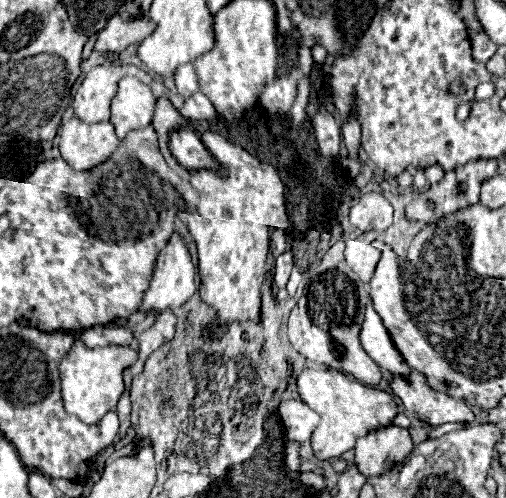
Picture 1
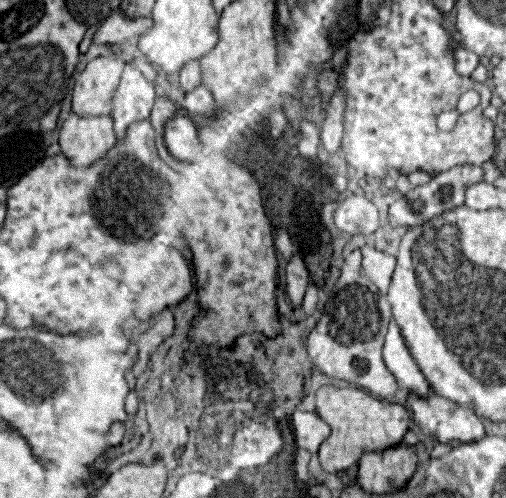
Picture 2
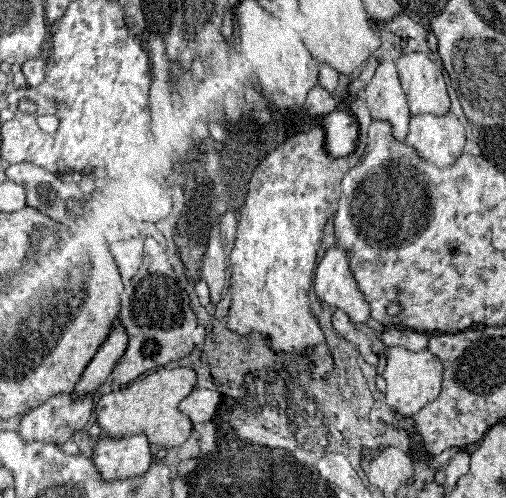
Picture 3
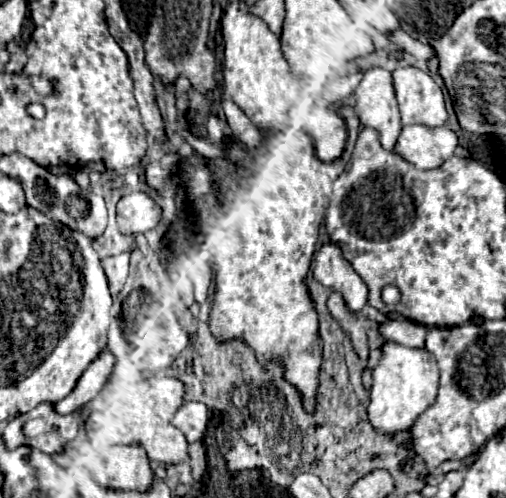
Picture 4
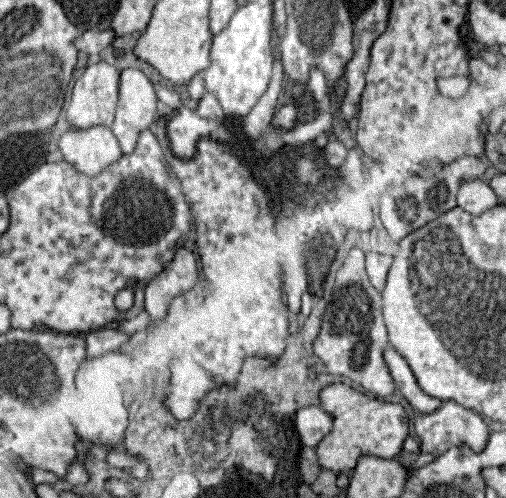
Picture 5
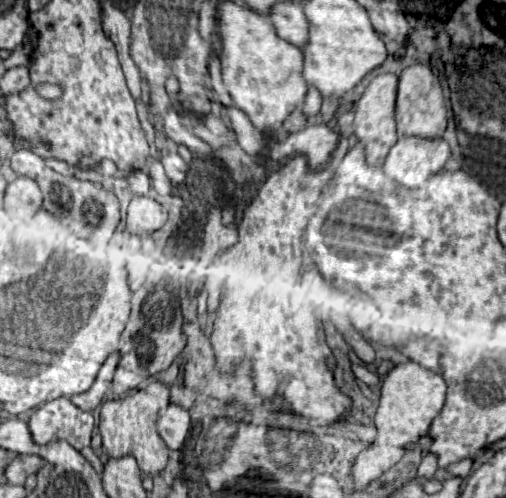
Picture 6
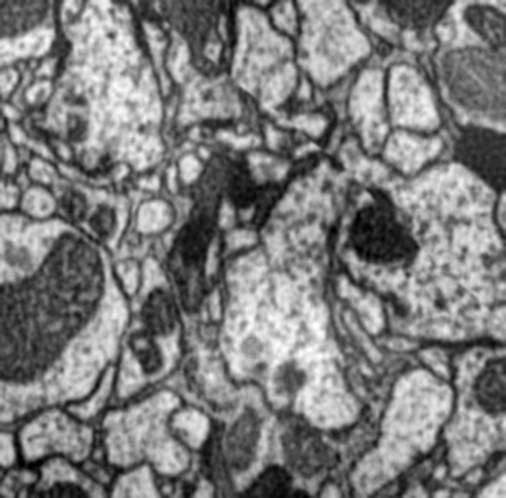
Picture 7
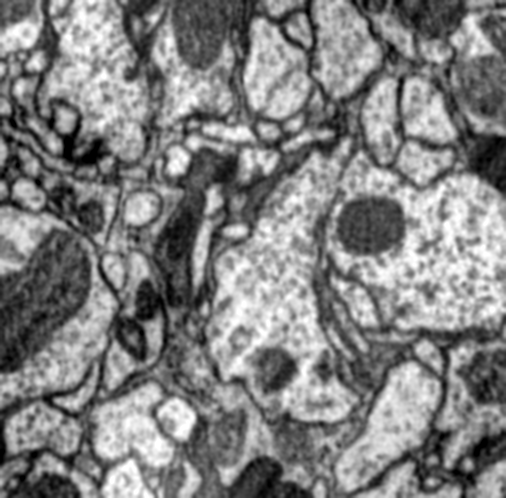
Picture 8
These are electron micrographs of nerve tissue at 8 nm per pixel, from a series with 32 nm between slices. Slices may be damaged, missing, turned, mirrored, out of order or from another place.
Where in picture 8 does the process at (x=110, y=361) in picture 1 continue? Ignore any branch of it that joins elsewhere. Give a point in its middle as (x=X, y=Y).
(x=399, y=422)

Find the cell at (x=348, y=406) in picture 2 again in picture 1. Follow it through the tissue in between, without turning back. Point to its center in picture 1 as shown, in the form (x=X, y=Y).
(x=347, y=408)

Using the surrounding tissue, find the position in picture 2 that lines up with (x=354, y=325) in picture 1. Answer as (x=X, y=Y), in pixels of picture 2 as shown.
(x=378, y=339)

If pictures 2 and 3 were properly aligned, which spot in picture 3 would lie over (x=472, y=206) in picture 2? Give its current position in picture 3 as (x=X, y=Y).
(x=17, y=205)

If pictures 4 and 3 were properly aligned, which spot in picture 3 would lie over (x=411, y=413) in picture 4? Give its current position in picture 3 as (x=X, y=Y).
(x=420, y=404)

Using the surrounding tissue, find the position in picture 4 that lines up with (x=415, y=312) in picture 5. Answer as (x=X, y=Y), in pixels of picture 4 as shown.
(x=81, y=318)

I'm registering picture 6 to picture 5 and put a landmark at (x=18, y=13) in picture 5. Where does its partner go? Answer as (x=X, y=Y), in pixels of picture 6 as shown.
(x=498, y=7)

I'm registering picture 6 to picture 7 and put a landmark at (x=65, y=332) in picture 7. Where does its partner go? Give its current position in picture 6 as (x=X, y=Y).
(x=68, y=330)

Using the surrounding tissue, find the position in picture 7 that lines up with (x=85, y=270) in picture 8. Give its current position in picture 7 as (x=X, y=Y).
(x=97, y=279)

